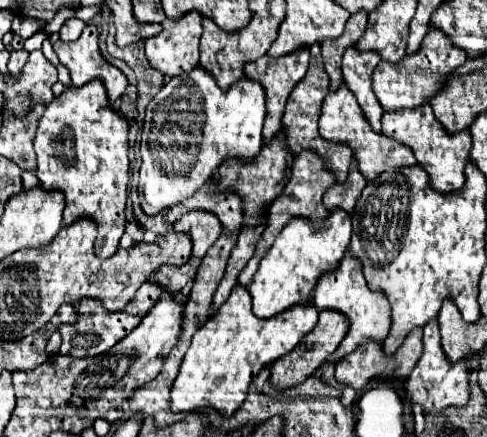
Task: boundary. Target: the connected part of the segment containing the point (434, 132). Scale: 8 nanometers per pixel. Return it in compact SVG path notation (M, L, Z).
M423 105L417 109L403 109L395 113L383 113L383 133L395 141L401 141L401 145L413 149L413 155L417 157L417 165L421 165L429 175L429 185L441 193L459 191L465 185L465 165L469 161L471 153L471 135L465 129L463 133L449 135L439 121L433 117L431 105Z

